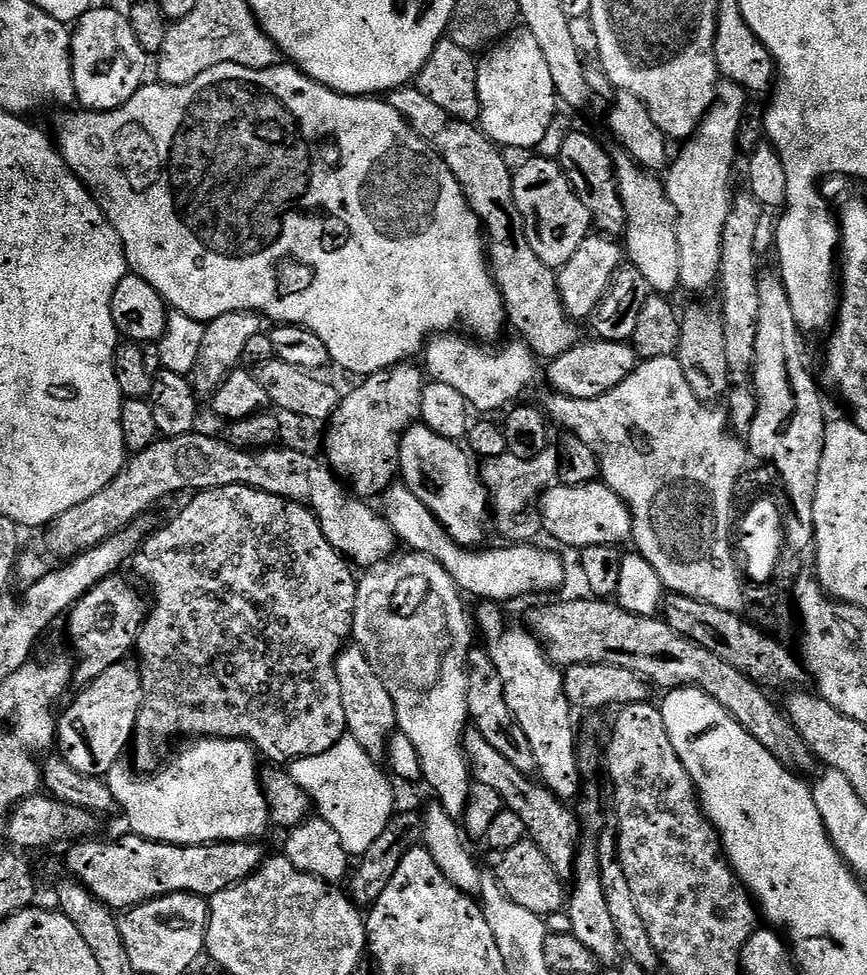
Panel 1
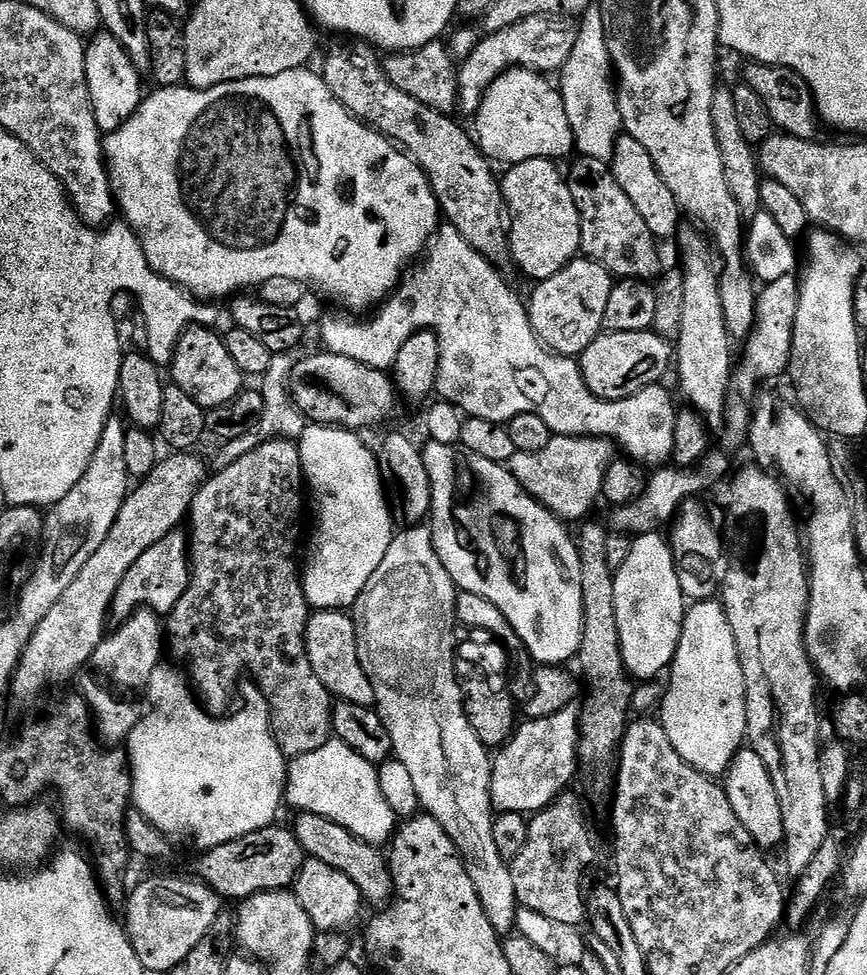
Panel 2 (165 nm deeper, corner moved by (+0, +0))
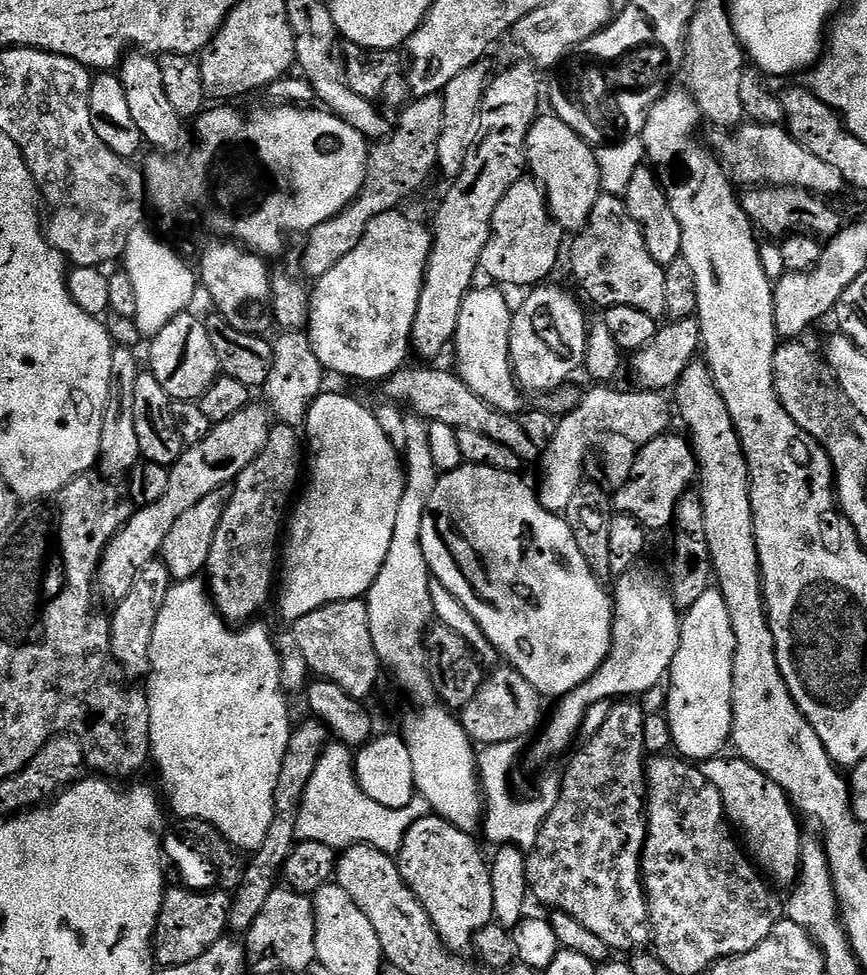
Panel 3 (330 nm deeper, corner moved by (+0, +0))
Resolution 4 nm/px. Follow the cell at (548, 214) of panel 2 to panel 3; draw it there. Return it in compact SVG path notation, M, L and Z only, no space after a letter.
M522 178L506 190L502 202L498 202L498 210L494 210L492 233L486 250L482 250L480 272L500 286L513 284L528 290L543 285L560 260L560 235L562 229L552 219L544 189L535 179Z

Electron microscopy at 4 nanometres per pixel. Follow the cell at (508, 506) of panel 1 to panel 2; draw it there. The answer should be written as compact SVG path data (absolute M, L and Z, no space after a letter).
M557 436L542 450L515 452L506 465L513 478L559 520L580 522L601 499L604 475L614 459L613 441L603 436Z

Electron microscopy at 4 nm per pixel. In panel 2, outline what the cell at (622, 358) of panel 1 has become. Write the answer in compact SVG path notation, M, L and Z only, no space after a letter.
M651 330L647 332L609 332L600 335L586 346L578 358L584 385L600 400L621 400L660 384L674 364L674 348L669 341Z

